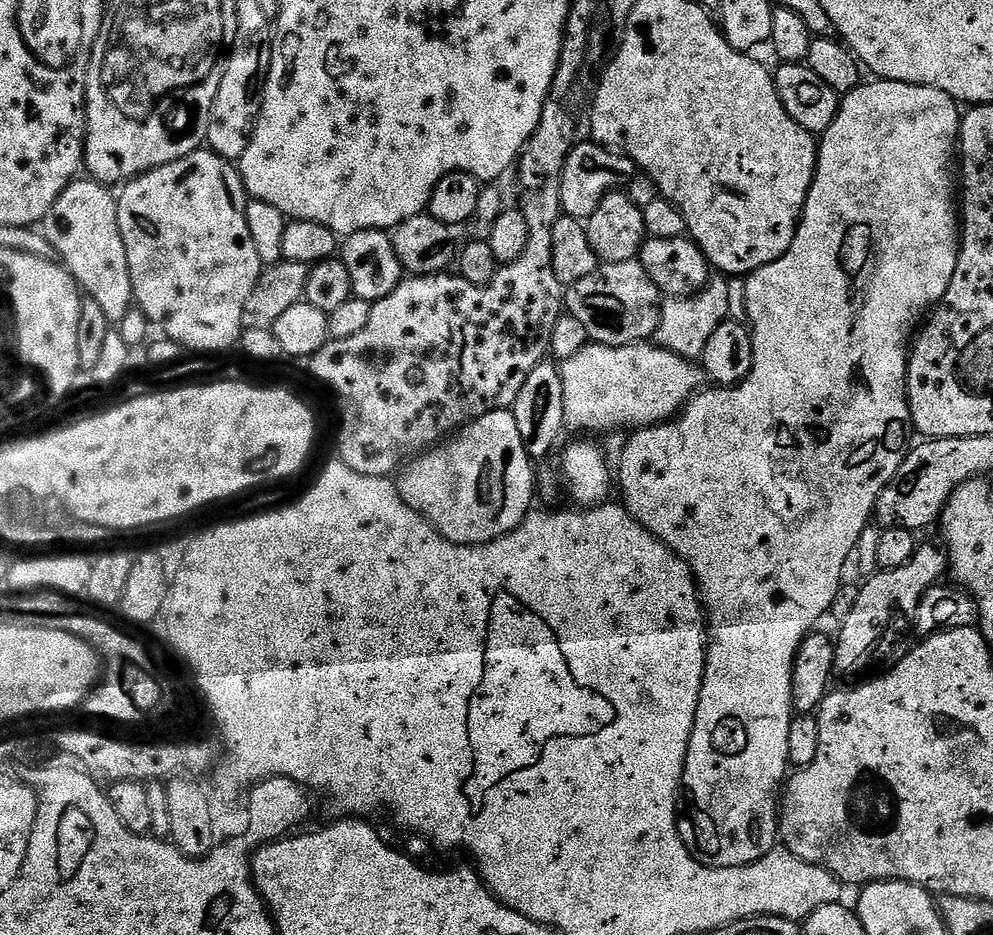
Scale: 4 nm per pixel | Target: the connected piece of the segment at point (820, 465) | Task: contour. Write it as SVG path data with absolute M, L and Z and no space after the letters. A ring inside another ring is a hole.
M879 78L869 79L861 82L857 88L843 93L840 109L834 118L832 125L826 129L819 137L818 151L816 153L816 177L810 186L810 194L806 198L804 213L800 216L800 225L796 227L794 242L782 258L762 266L758 271L751 273L743 281L744 284L744 308L748 311L746 317L750 325L752 334L752 345L754 346L754 366L745 380L735 386L708 386L703 390L697 391L696 395L680 409L678 415L662 424L654 424L651 428L642 428L631 433L632 436L624 444L624 449L620 452L620 472L618 468L618 492L622 497L622 503L628 509L629 514L641 524L650 534L657 538L668 547L669 550L681 556L688 564L692 572L692 577L696 580L696 587L700 593L700 602L704 605L706 613L706 623L708 625L708 657L704 667L704 677L702 678L702 690L698 698L698 714L694 718L694 730L690 734L690 746L686 754L684 763L684 778L682 781L682 811L678 816L678 827L682 842L692 851L692 856L698 862L702 862L711 868L741 868L747 864L757 864L762 857L770 854L772 849L777 847L780 834L780 809L778 801L782 796L782 785L790 772L788 755L790 754L790 722L794 715L792 706L792 671L798 650L802 642L813 631L812 628L828 611L832 608L832 603L840 596L840 583L844 580L844 567L848 560L853 559L856 551L856 543L862 538L862 534L870 527L876 511L876 499L882 494L882 490L898 474L898 466L902 466L905 456L910 451L908 444L908 432L912 423L910 406L908 405L908 357L910 355L910 345L914 340L914 330L921 327L922 321L935 309L936 305L946 294L950 282L954 278L954 270L958 266L960 257L960 238L962 235L962 220L958 215L958 188L952 185L952 160L958 156L958 141L960 139L960 121L962 119L962 108L957 101L953 100L950 94L942 90L934 90L930 86L918 86L917 84L907 84L897 80L882 80Z

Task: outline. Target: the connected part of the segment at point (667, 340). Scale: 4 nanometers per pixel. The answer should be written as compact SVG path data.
M713 275L704 287L703 291L693 296L673 296L667 297L660 307L659 326L656 327L655 343L660 347L670 350L679 356L688 359L697 359L702 350L705 349L706 342L710 340L710 335L724 320L731 315L729 279L723 275Z

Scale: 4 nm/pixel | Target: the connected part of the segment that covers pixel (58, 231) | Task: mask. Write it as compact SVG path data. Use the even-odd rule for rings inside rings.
M77 178L62 190L58 202L42 221L44 237L54 246L59 263L67 268L87 299L98 302L109 325L118 326L134 308L130 262L126 262L126 242L118 230L117 197L107 184L91 178Z

